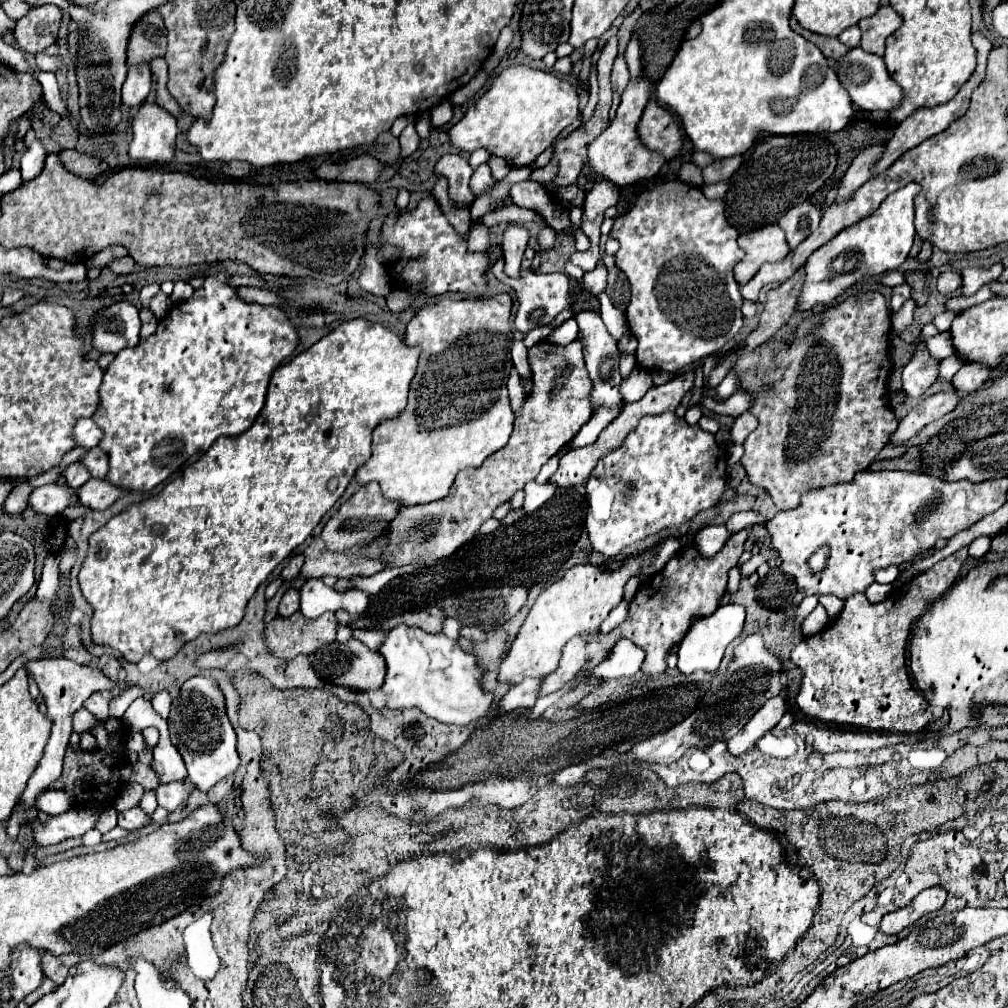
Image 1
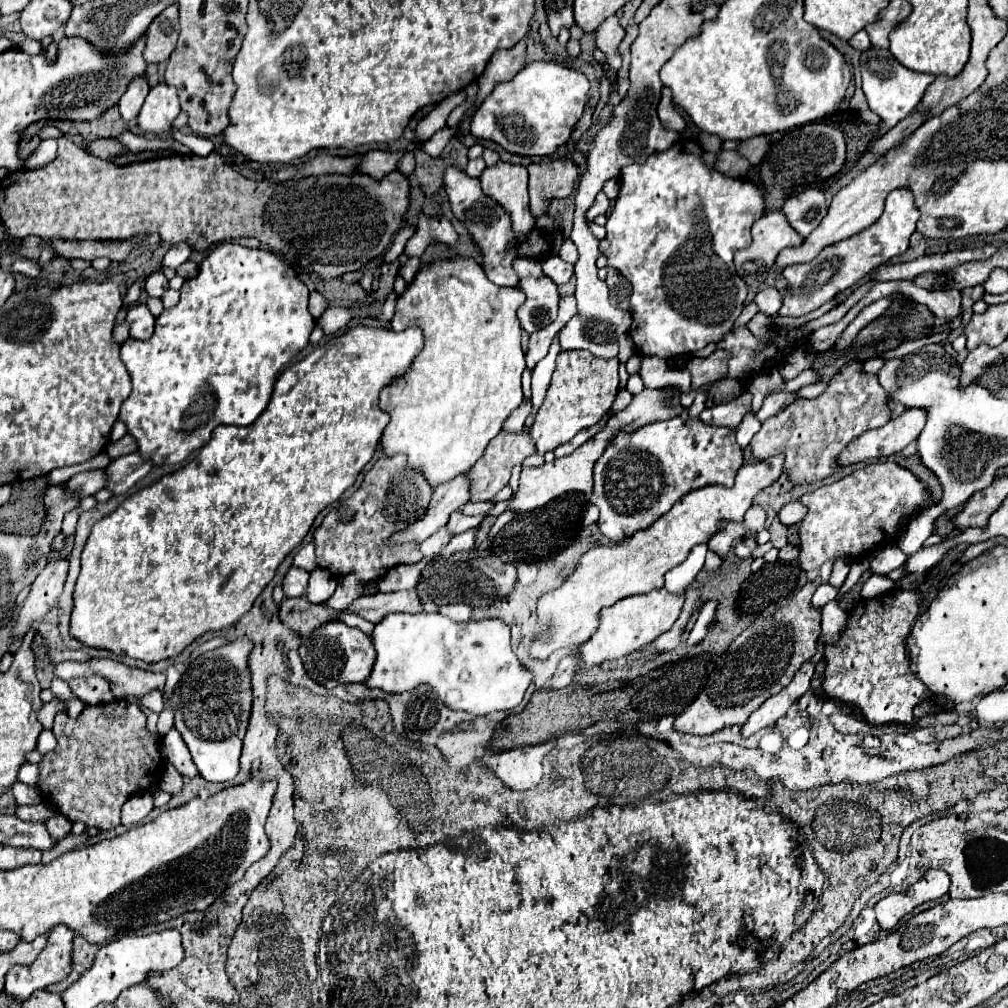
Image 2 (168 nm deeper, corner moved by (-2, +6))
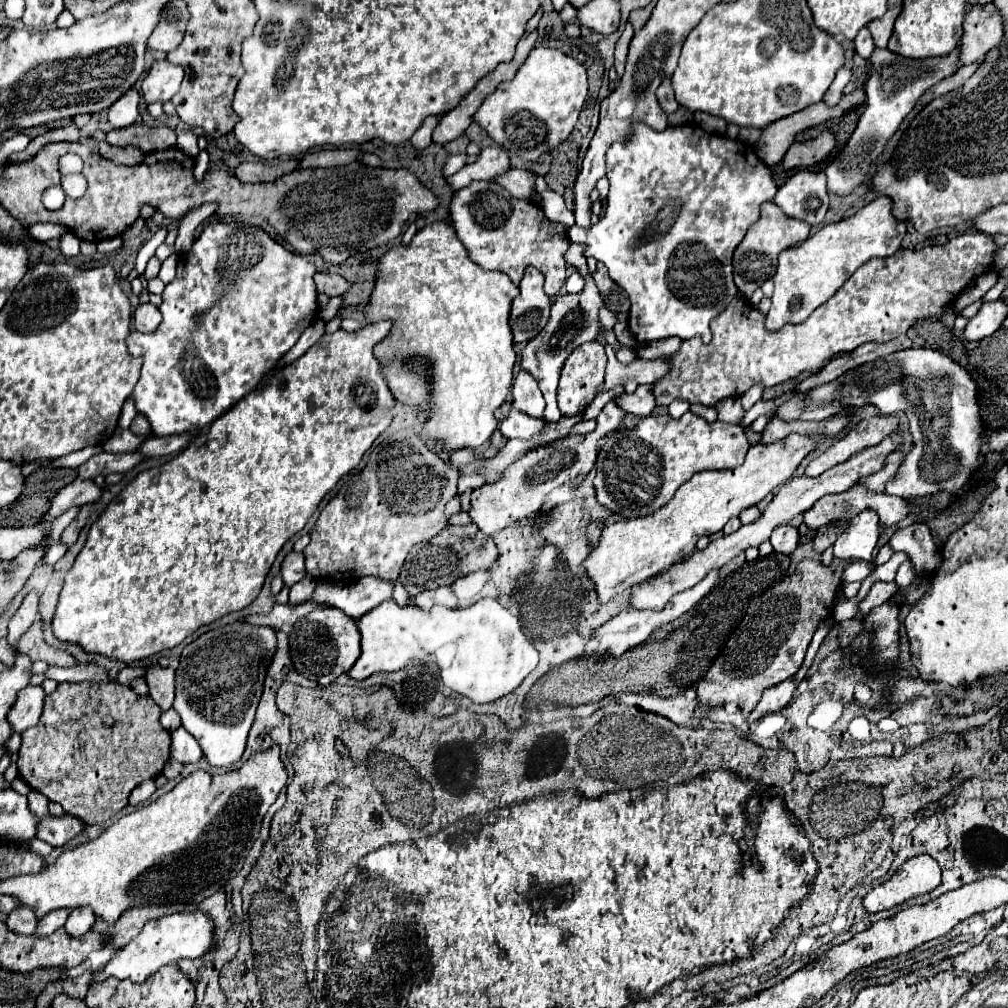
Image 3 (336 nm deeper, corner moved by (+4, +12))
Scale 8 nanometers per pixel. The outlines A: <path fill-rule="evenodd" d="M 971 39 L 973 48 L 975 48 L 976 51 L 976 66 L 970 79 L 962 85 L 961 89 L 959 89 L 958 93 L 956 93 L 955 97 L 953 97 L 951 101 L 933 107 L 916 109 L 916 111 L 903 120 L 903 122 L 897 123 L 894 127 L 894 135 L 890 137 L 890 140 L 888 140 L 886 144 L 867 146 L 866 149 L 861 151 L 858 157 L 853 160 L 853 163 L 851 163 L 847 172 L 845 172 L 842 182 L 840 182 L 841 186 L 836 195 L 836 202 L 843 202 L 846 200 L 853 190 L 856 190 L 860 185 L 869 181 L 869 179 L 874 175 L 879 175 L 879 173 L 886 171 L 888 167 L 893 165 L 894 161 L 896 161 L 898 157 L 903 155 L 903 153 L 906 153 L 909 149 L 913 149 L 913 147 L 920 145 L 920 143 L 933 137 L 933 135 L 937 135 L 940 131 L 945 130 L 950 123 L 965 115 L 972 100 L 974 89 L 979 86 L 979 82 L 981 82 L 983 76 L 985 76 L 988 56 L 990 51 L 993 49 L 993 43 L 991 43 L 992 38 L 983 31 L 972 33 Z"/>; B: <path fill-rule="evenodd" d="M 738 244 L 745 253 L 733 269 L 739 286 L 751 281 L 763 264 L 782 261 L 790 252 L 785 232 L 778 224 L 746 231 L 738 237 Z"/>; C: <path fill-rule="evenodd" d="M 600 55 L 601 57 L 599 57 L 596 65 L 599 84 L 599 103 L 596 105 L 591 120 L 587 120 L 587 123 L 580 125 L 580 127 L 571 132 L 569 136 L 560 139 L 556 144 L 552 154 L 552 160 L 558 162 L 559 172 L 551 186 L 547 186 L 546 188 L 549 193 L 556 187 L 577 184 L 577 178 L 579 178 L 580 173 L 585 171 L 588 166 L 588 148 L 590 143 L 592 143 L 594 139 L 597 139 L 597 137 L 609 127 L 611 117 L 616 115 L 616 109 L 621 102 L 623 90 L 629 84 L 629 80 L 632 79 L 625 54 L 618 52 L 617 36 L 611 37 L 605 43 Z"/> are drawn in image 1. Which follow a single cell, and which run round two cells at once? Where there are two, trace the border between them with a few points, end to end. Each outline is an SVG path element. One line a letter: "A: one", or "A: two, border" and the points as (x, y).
A: two, border (886, 144), (880, 157), (873, 165), (872, 172), (874, 174)
B: one
C: two, border (618, 52), (613, 60), (609, 75), (611, 84), (609, 114), (611, 116)

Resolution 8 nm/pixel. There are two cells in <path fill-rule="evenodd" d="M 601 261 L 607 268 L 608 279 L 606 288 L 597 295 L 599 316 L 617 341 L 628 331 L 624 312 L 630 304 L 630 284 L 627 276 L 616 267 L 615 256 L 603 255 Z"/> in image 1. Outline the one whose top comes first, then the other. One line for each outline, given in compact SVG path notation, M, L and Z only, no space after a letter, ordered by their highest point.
M603 255L601 261L608 271L607 285L604 290L616 309L625 312L630 304L630 284L627 276L616 267L615 256Z
M605 290L597 295L597 299L599 301L599 316L607 326L610 335L616 341L619 340L628 331L625 313L620 309L616 309Z

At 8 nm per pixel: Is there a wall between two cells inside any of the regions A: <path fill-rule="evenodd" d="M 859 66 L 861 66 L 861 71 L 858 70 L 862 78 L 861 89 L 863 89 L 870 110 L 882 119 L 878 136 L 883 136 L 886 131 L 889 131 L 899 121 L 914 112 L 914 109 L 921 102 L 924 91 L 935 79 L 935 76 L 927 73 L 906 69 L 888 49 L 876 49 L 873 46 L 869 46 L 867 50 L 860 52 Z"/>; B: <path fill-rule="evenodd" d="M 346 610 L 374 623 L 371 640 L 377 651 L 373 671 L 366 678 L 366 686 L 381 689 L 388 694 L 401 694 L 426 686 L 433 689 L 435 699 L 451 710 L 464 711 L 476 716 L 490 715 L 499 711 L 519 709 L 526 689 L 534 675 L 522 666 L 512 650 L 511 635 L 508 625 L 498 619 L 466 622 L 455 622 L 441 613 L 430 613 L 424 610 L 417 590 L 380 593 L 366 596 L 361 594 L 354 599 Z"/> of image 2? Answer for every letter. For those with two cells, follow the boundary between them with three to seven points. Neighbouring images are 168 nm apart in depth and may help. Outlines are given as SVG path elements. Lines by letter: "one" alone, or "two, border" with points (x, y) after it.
A: one
B: two, border (424, 610), (415, 613), (390, 612), (374, 624)

